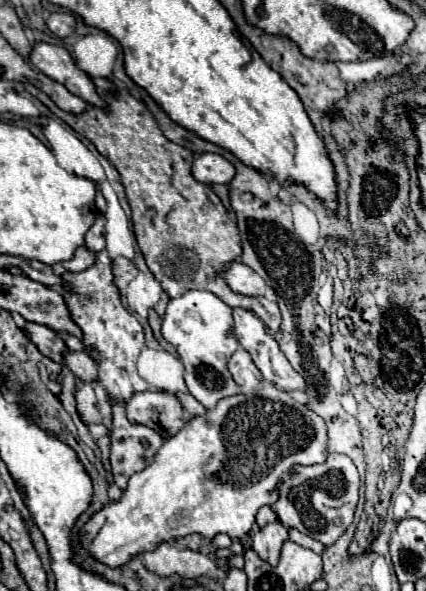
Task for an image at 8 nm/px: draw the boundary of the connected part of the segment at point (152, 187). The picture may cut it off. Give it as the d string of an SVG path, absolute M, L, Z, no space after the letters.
M91 78L91 82L95 84L101 100L105 100L105 108L89 104L89 108L85 108L81 114L63 112L37 88L31 92L75 132L89 138L97 150L119 170L133 212L137 244L161 288L169 298L177 298L187 290L213 292L231 308L243 306L253 310L267 328L277 332L281 324L279 306L267 298L239 296L231 292L219 274L223 266L233 262L241 252L239 232L235 230L235 220L227 216L225 206L211 186L193 178L193 152L167 140L147 106L135 100L125 88L119 88L109 78Z

